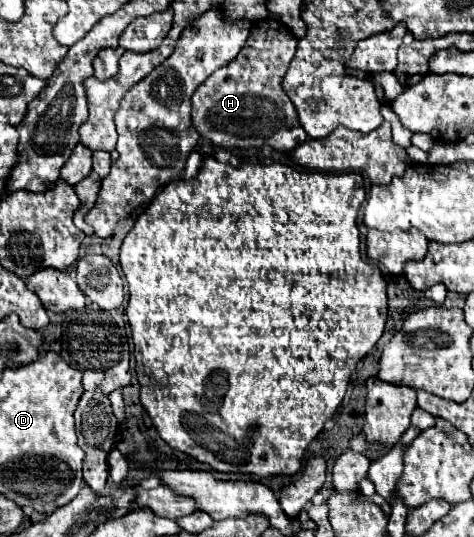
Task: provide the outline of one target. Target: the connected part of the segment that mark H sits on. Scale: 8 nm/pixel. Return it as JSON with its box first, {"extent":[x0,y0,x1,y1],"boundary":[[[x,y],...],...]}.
{"extent":[193,18,307,150],"boundary":[[[263,18],[253,26],[253,34],[249,34],[243,50],[237,58],[225,64],[221,70],[211,74],[193,94],[193,128],[207,140],[211,140],[219,148],[261,148],[271,146],[273,150],[291,150],[307,140],[305,130],[297,122],[295,106],[289,102],[287,94],[281,90],[281,78],[295,54],[295,38],[287,26],[275,18]]]}

